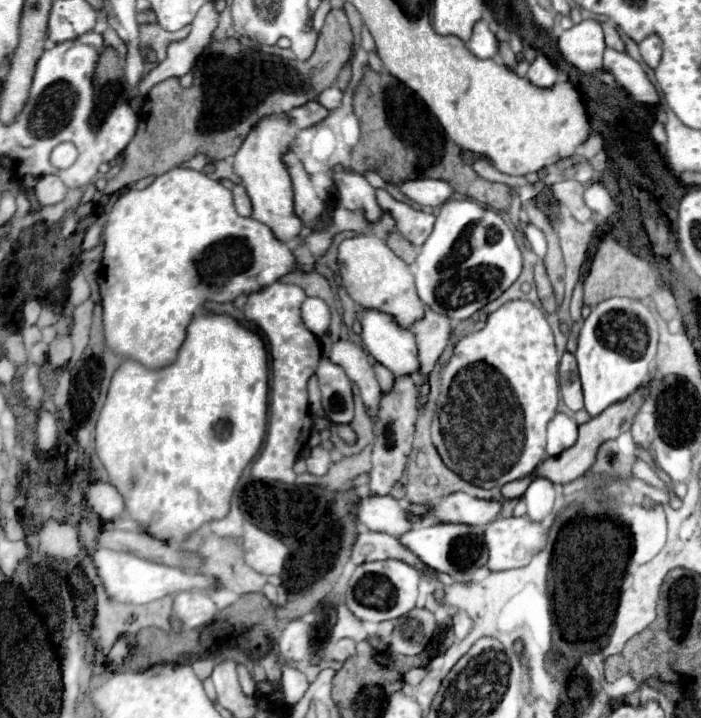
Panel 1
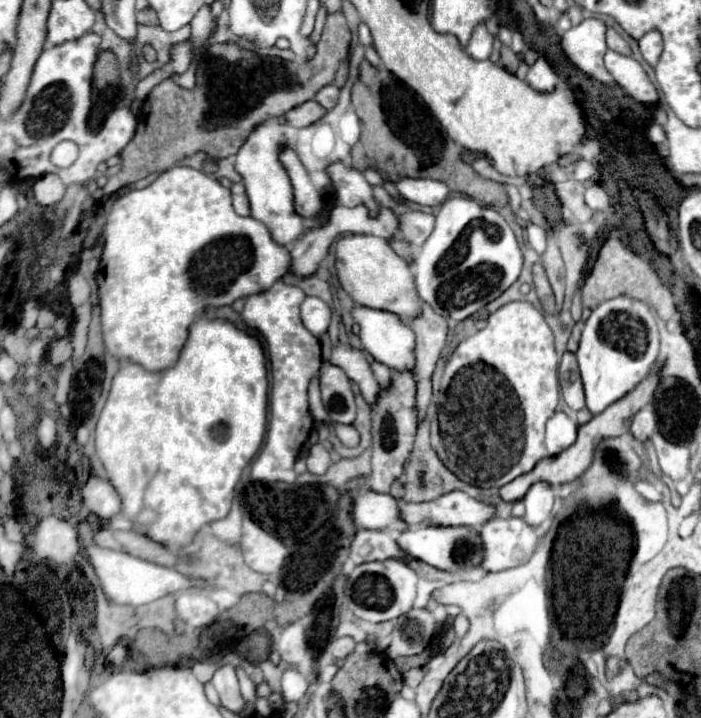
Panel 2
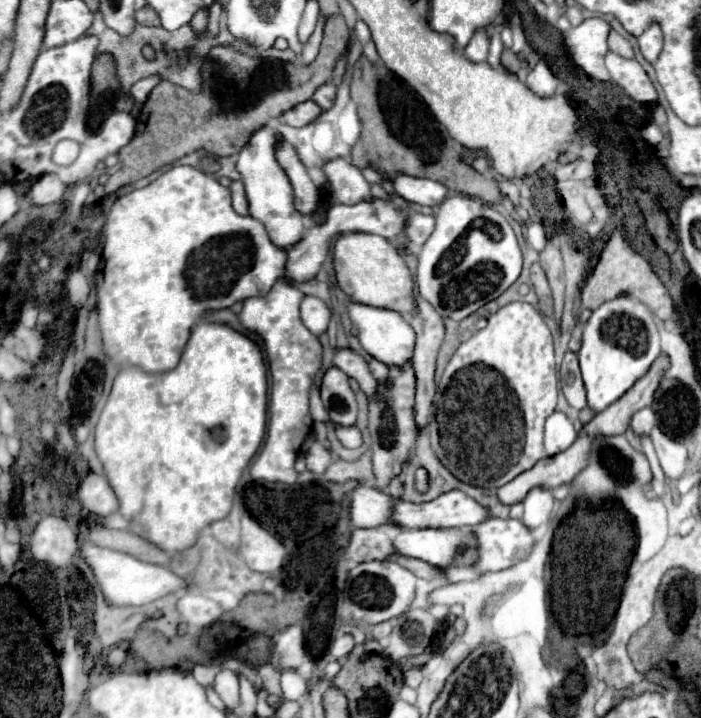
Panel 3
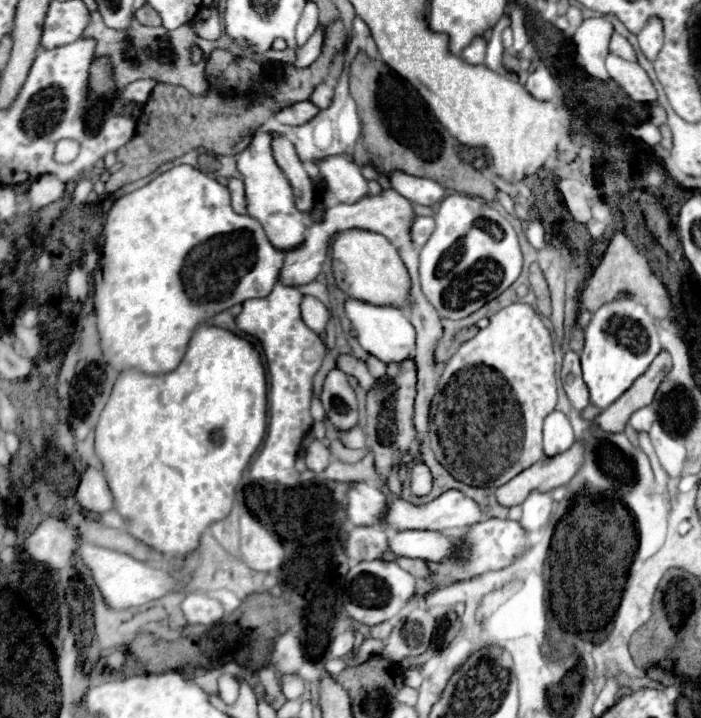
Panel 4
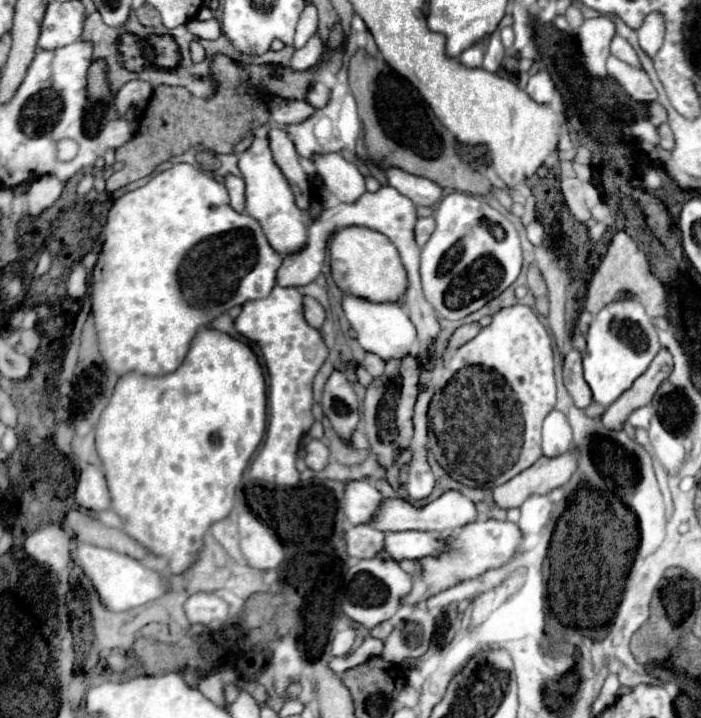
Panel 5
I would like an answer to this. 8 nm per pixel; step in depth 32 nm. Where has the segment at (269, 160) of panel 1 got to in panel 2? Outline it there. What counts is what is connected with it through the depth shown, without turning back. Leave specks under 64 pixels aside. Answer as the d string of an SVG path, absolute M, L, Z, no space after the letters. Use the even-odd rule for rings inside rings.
M264 122L258 126L250 138L244 142L240 152L236 154L236 172L242 176L242 184L246 188L250 200L250 216L260 220L272 234L272 240L278 244L290 244L304 232L302 216L294 210L292 184L284 166L278 160L278 152L286 146L286 136L282 132L282 124Z

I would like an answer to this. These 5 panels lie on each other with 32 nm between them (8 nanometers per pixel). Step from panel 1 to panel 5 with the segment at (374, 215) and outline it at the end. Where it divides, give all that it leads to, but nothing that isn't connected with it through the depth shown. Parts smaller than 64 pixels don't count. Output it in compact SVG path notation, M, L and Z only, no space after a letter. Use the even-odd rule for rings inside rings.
M330 152L330 154L316 154L316 156L312 156L312 162L314 162L314 166L316 166L316 170L318 170L318 176L320 176L320 180L322 180L322 186L324 186L324 189L326 191L330 192L330 195L327 195L328 200L325 200L325 207L326 207L326 202L330 205L334 205L334 203L352 203L354 200L358 200L364 192L366 192L366 184L364 184L364 176L360 174L360 170L356 168L356 164L352 164L352 162L348 162L348 160L344 160L340 154L336 154L336 152Z

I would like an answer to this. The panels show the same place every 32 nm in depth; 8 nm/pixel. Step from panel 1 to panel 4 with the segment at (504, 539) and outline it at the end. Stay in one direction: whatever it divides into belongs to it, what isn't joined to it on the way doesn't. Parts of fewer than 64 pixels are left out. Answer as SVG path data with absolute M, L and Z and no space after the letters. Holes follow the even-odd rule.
M498 518L476 522L476 524L468 526L468 530L464 532L462 542L460 542L466 552L470 550L470 556L468 558L452 556L452 560L442 560L440 564L426 560L426 566L430 570L428 580L434 584L434 588L442 588L442 586L448 586L454 582L454 578L452 578L454 570L464 570L470 576L480 576L490 570L500 570L500 568L512 564L512 560L524 552L524 542L526 542L526 532L522 530L522 526L518 522L498 520Z

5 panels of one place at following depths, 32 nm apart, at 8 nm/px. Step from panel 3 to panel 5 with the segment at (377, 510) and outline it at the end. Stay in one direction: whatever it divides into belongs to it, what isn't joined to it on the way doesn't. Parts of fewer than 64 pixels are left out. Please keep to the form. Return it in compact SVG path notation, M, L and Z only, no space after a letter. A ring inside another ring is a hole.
M348 480L344 488L344 514L350 524L368 524L382 502L382 494L366 480Z

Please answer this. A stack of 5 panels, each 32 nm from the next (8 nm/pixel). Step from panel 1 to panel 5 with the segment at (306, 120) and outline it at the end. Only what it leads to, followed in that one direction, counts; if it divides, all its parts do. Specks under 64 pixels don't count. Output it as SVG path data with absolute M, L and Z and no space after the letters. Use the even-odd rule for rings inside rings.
M268 100L268 112L274 122L298 124L314 114L314 108L304 100Z

